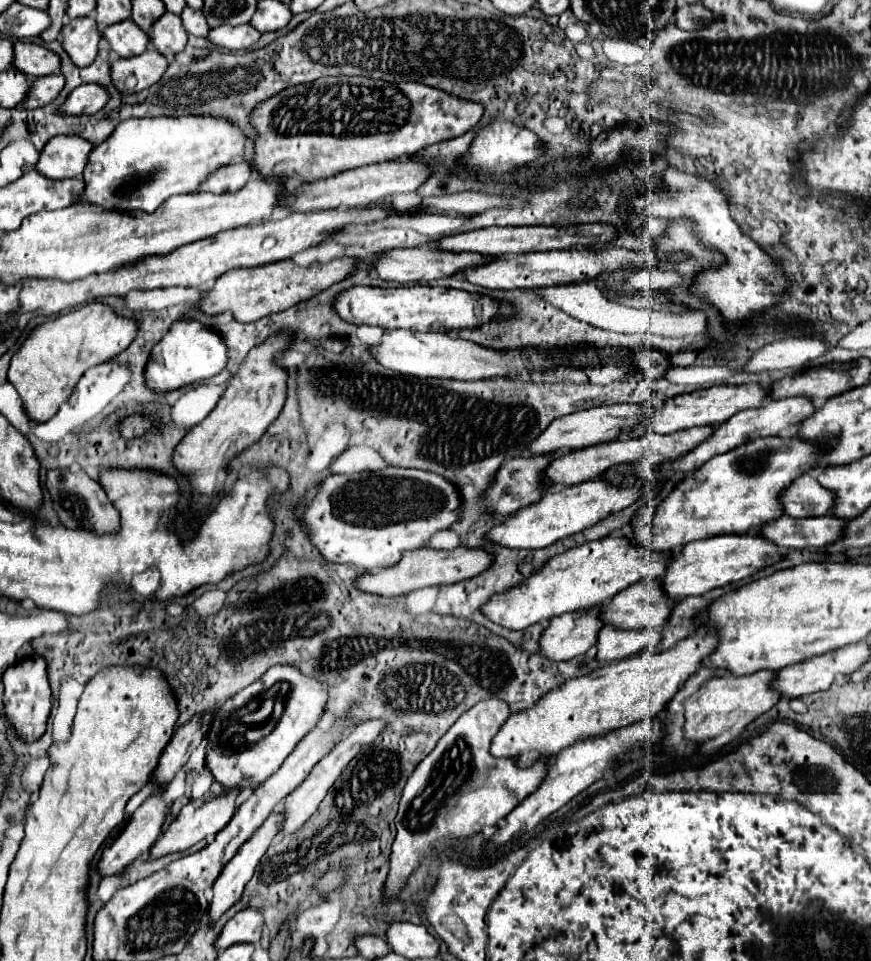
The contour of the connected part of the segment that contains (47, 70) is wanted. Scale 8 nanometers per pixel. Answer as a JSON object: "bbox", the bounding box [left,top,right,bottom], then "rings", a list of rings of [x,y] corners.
{"bbox":[14,41,60,77],"rings":[[[14,41],[14,69],[24,73],[26,77],[44,77],[44,75],[54,75],[60,73],[58,67],[58,55],[52,51],[26,43],[26,41]]]}

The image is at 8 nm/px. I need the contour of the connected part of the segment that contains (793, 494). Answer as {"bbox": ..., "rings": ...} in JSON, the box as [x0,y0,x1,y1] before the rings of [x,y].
{"bbox":[782,475,836,517],"rings":[[[802,475],[782,495],[784,513],[792,517],[820,517],[836,503],[836,493],[824,489],[814,475]]]}

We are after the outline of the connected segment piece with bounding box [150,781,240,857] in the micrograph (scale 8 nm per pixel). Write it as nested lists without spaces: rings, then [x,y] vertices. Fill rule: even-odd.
[[[218,781],[212,783],[210,791],[196,801],[190,801],[186,807],[182,807],[180,815],[176,817],[176,821],[170,825],[170,829],[156,841],[156,845],[150,849],[150,857],[162,857],[168,853],[176,853],[176,851],[186,851],[188,847],[196,845],[198,841],[206,839],[206,837],[214,837],[218,831],[222,831],[228,821],[234,817],[236,811],[236,801],[240,797],[240,789],[234,787],[230,791],[226,791]]]

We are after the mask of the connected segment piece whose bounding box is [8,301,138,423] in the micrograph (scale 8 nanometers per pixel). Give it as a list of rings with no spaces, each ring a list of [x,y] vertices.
[[[92,301],[34,327],[12,355],[8,371],[8,381],[16,387],[26,415],[36,423],[44,423],[56,415],[80,375],[84,375],[88,367],[120,355],[134,341],[136,331],[138,323],[134,319],[116,315],[110,305],[100,301]]]

